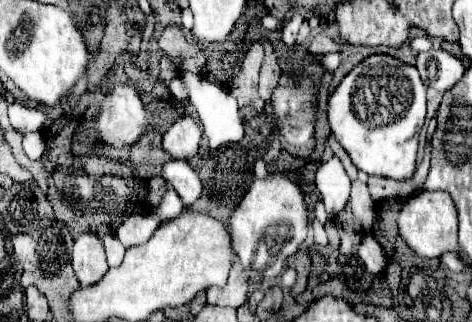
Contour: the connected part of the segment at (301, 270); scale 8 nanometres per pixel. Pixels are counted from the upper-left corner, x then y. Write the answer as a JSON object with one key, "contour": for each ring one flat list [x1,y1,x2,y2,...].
{"contour":[[294,254,288,258,288,266,296,268,296,272,298,272,296,284,290,290,290,294,296,298,306,288,306,280,308,280,308,272,310,272,310,258,308,258,308,254]]}

